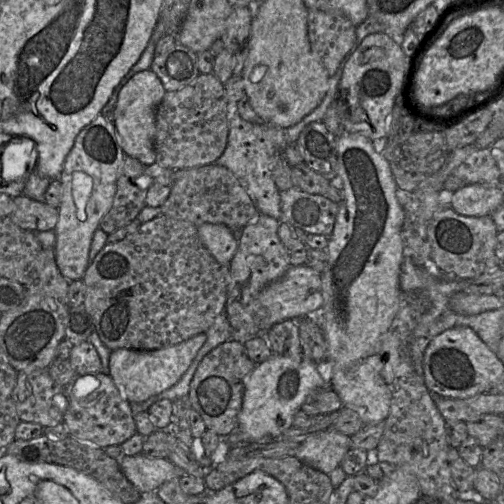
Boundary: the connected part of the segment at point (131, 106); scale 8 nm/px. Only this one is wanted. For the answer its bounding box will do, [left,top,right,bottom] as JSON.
[115,69,166,166]

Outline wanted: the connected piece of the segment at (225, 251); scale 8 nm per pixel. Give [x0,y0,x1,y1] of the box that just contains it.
[197,223,238,266]

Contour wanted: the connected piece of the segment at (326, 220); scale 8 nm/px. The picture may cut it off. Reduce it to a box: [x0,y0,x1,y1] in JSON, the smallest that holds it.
[280,186,339,236]

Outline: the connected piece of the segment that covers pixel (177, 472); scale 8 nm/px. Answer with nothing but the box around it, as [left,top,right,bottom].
[119,453,186,492]

